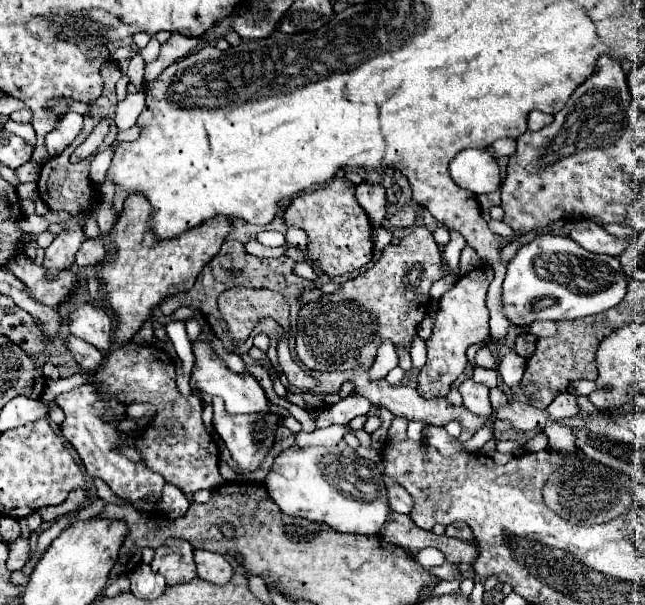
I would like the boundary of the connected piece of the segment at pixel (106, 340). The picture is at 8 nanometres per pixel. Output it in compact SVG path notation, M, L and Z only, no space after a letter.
M89 303L79 307L71 315L67 325L75 337L89 341L91 345L95 345L101 351L109 351L113 347L113 321L111 321L111 317L105 311L95 309Z

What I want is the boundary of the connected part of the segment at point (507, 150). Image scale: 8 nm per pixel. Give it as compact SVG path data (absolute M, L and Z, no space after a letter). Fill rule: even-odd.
M497 139L493 145L491 145L491 151L495 155L513 155L515 151L515 139Z

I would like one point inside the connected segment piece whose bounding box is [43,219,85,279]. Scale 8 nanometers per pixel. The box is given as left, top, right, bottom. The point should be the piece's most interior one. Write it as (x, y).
(60, 255)

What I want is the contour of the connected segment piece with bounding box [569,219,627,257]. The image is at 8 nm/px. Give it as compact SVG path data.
M585 219L575 221L571 225L569 237L573 241L577 241L579 245L583 245L587 251L611 255L611 257L619 257L627 245L627 241L623 237L613 237L601 225L593 223L593 221L585 221Z

